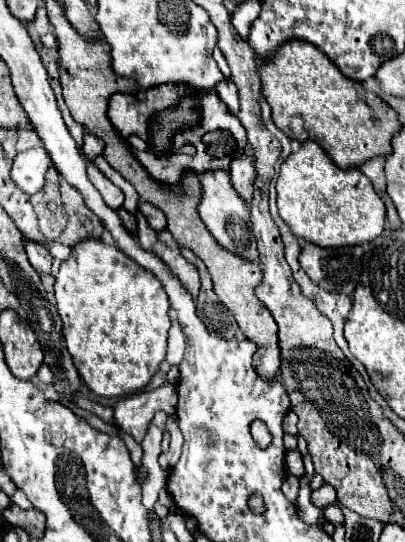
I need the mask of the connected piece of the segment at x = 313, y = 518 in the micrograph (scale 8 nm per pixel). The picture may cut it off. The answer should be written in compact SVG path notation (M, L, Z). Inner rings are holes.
M307 451L306 455L303 457L303 462L305 474L299 479L299 492L296 501L297 513L300 519L302 519L306 524L317 526L322 511L321 509L313 506L310 499L310 482L315 475L315 472L309 451Z

